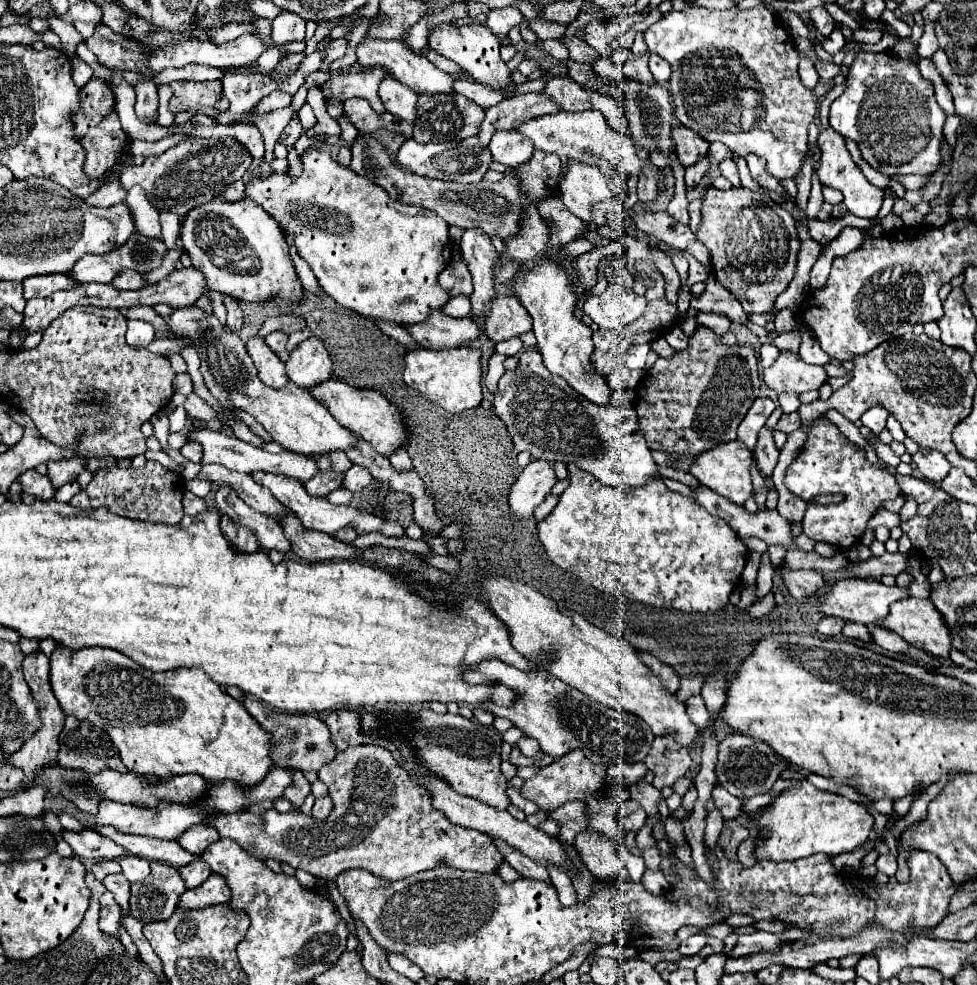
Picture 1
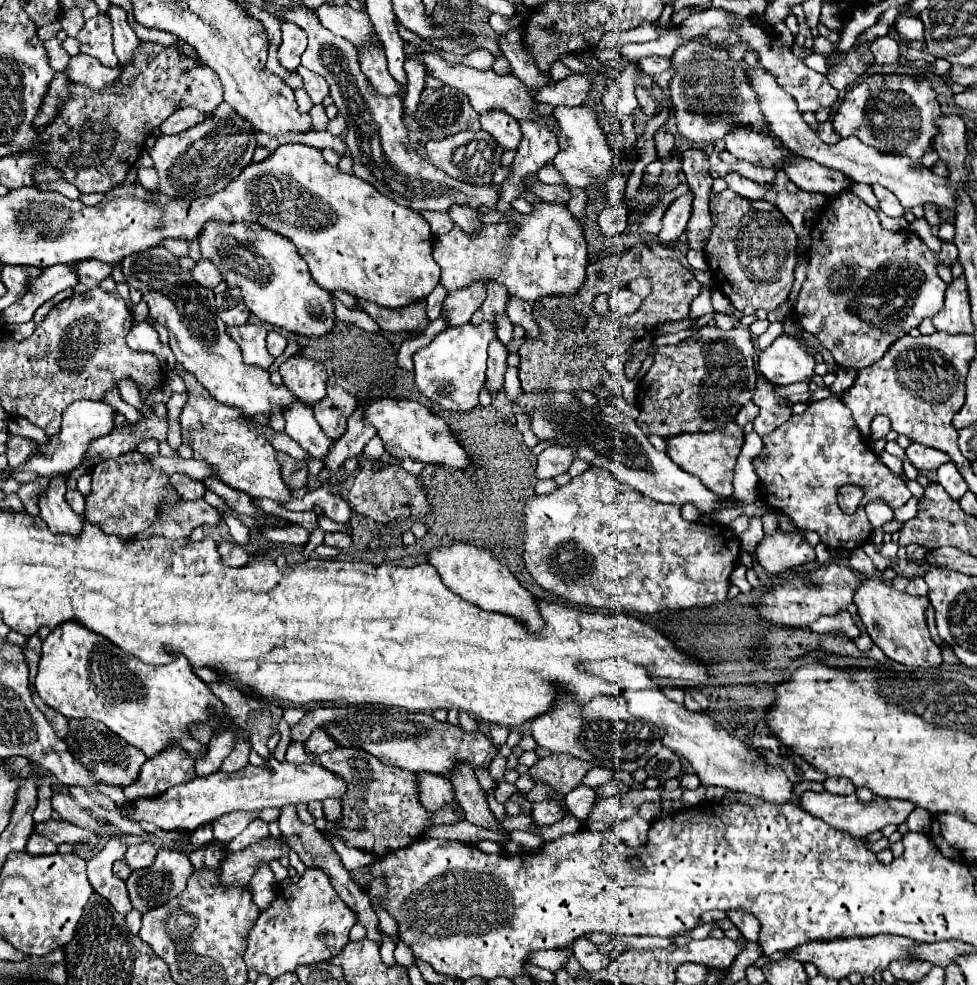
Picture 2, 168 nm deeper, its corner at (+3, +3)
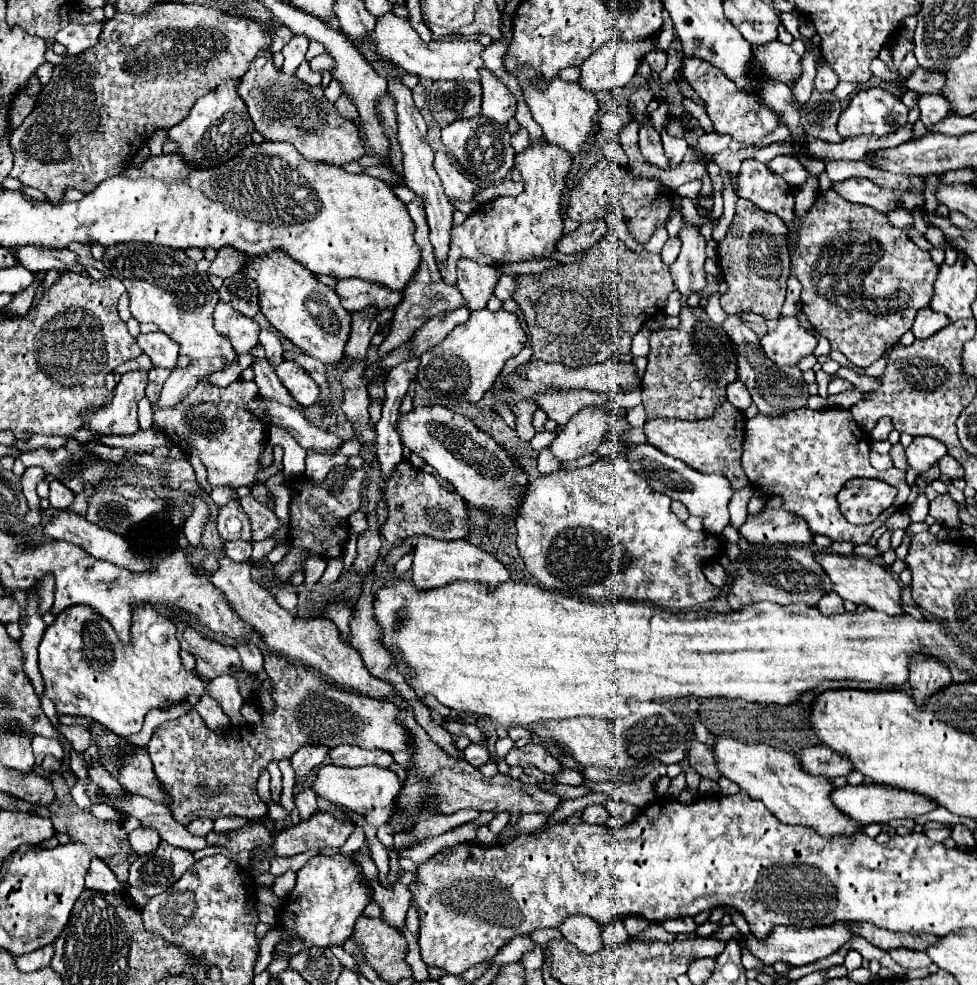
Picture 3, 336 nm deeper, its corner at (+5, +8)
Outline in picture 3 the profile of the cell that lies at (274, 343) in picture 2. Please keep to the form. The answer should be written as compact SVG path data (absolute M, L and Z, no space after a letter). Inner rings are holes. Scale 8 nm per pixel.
M262 330L260 332L260 344L266 352L266 358L270 360L272 366L278 366L282 362L282 342L280 338L276 336L276 332L270 332L270 330Z

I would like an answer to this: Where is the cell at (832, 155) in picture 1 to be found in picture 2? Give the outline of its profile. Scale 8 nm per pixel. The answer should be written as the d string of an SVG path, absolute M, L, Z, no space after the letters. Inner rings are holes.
M824 121L824 123L818 125L818 137L820 137L822 141L840 141L840 137L834 133L830 121Z

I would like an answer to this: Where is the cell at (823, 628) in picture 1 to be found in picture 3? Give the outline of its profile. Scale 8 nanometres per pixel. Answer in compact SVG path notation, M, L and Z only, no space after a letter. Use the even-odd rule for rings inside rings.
M836 592L820 598L820 602L818 602L816 608L818 608L824 616L832 616L832 614L842 614L842 612L846 612L846 610L844 610L844 600L842 600Z

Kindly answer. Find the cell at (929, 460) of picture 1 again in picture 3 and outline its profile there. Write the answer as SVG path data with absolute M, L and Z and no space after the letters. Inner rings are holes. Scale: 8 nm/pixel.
M930 436L914 438L912 444L906 448L906 458L908 458L906 478L908 478L908 484L914 484L916 476L926 472L944 454L946 454L946 446L940 440L930 438Z

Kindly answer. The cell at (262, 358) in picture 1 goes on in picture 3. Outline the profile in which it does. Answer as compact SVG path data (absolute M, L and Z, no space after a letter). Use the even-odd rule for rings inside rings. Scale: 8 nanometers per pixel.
M218 302L214 310L214 326L220 334L230 338L236 354L250 354L250 350L258 346L258 334L262 330L260 324L232 310L226 302Z

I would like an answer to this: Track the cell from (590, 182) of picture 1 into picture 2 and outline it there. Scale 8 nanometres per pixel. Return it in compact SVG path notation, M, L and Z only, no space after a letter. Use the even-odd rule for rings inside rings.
M584 105L578 107L558 107L554 111L556 125L558 125L558 145L560 151L554 159L554 167L560 171L564 181L572 187L586 189L592 183L602 183L606 177L612 175L614 167L614 151L606 143L604 131L598 123L598 115Z

